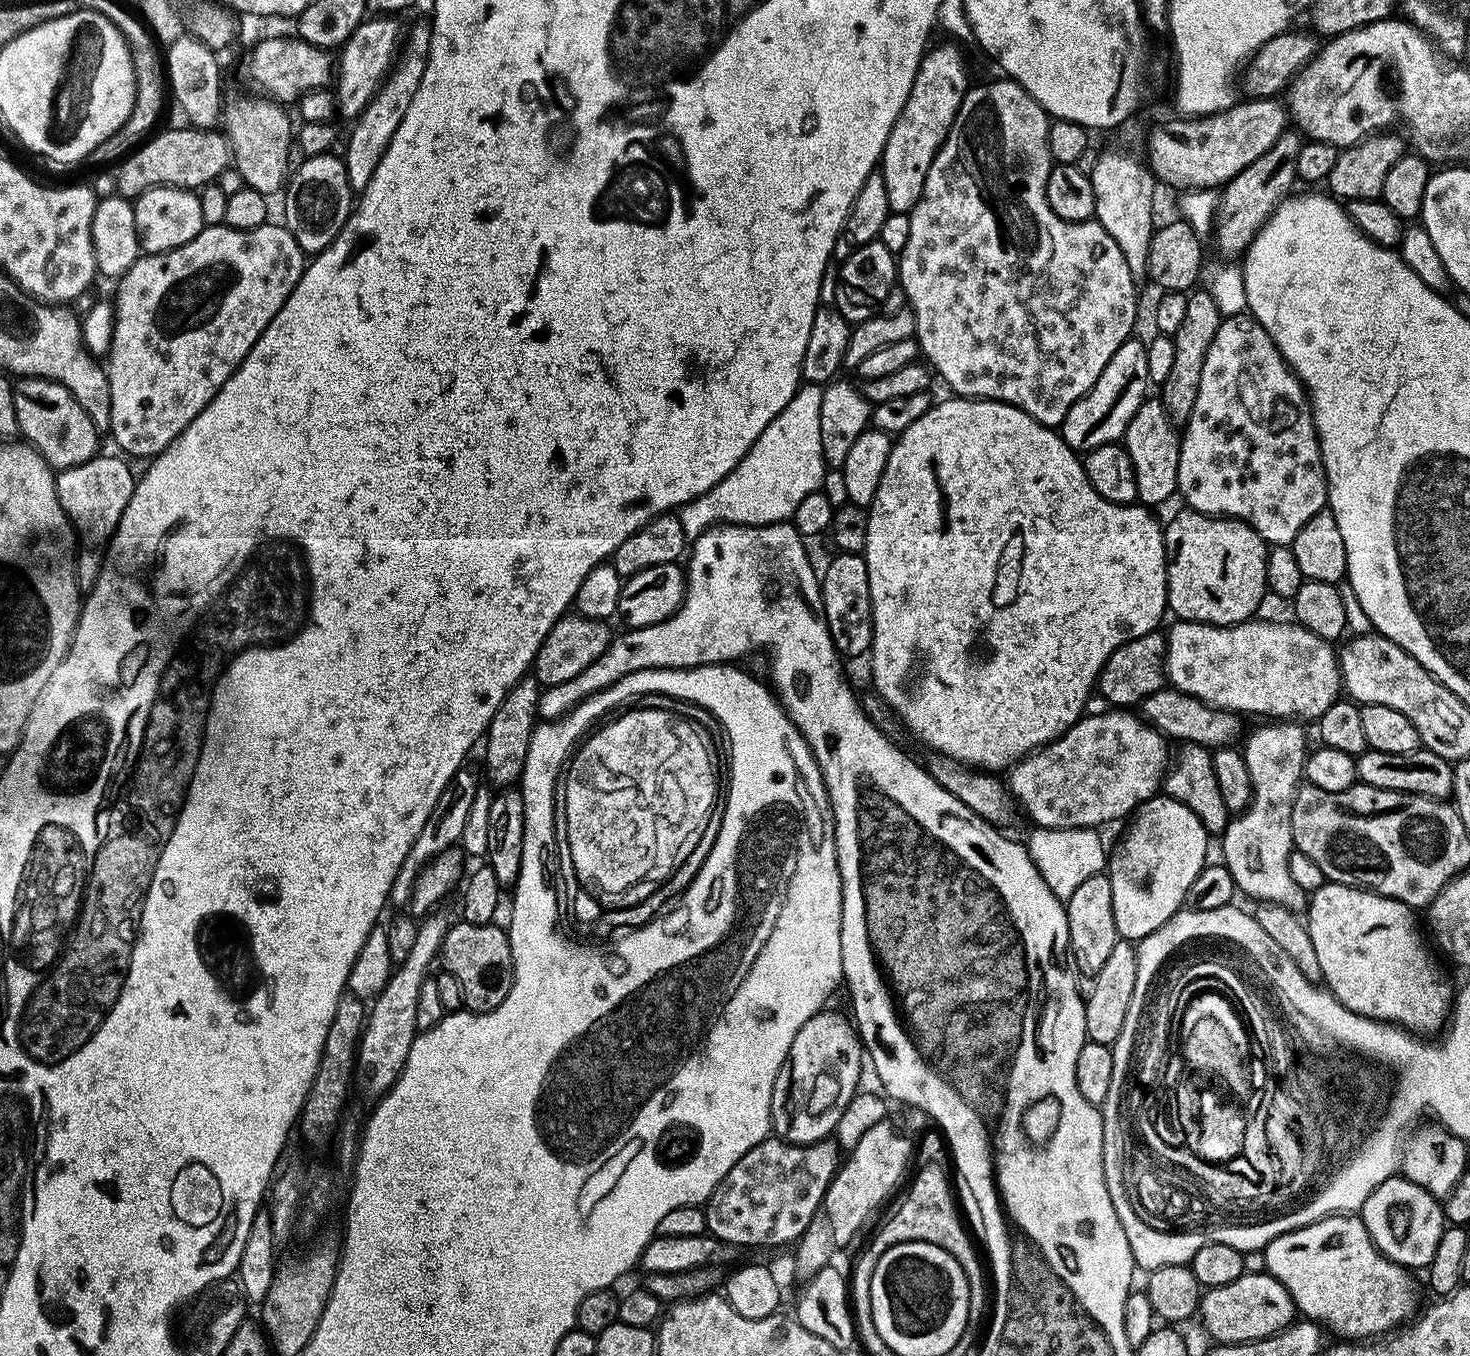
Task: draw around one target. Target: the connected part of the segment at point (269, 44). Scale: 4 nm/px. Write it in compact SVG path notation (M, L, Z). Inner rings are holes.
M272 36L264 40L248 56L248 76L269 97L277 101L299 101L305 92L324 90L334 80L334 60L327 51L299 38L287 40L284 36Z

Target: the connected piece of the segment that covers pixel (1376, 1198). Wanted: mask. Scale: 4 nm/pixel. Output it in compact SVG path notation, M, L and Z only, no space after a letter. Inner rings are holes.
M1395 1174L1388 1180L1382 1182L1374 1190L1363 1206L1358 1211L1358 1215L1363 1220L1370 1238L1375 1242L1377 1250L1394 1263L1402 1265L1409 1270L1427 1269L1428 1263L1434 1258L1434 1250L1438 1250L1438 1238L1442 1238L1446 1227L1446 1217L1441 1201L1422 1186L1404 1179L1403 1175Z

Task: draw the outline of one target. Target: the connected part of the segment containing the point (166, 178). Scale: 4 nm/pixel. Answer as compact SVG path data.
M183 127L157 131L119 161L115 169L115 191L125 198L135 198L151 188L199 190L205 184L219 181L221 174L233 163L232 145L227 135L210 128Z

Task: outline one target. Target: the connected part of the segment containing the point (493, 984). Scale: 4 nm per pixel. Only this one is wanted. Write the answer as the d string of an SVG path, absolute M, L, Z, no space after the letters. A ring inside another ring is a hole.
M453 923L446 934L442 949L442 964L454 978L458 978L458 986L464 991L464 1008L475 1014L477 1012L493 1012L510 994L514 974L512 947L508 941L507 931L503 927L496 928L491 924Z

